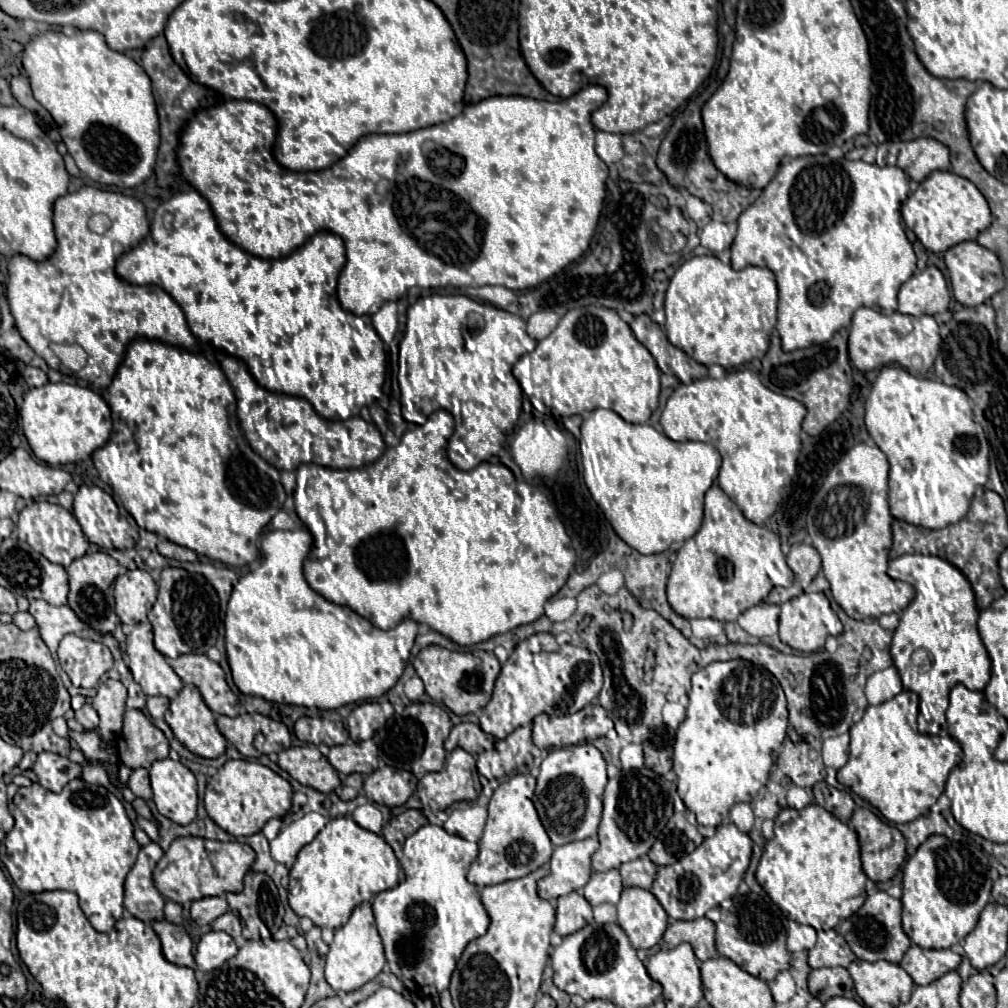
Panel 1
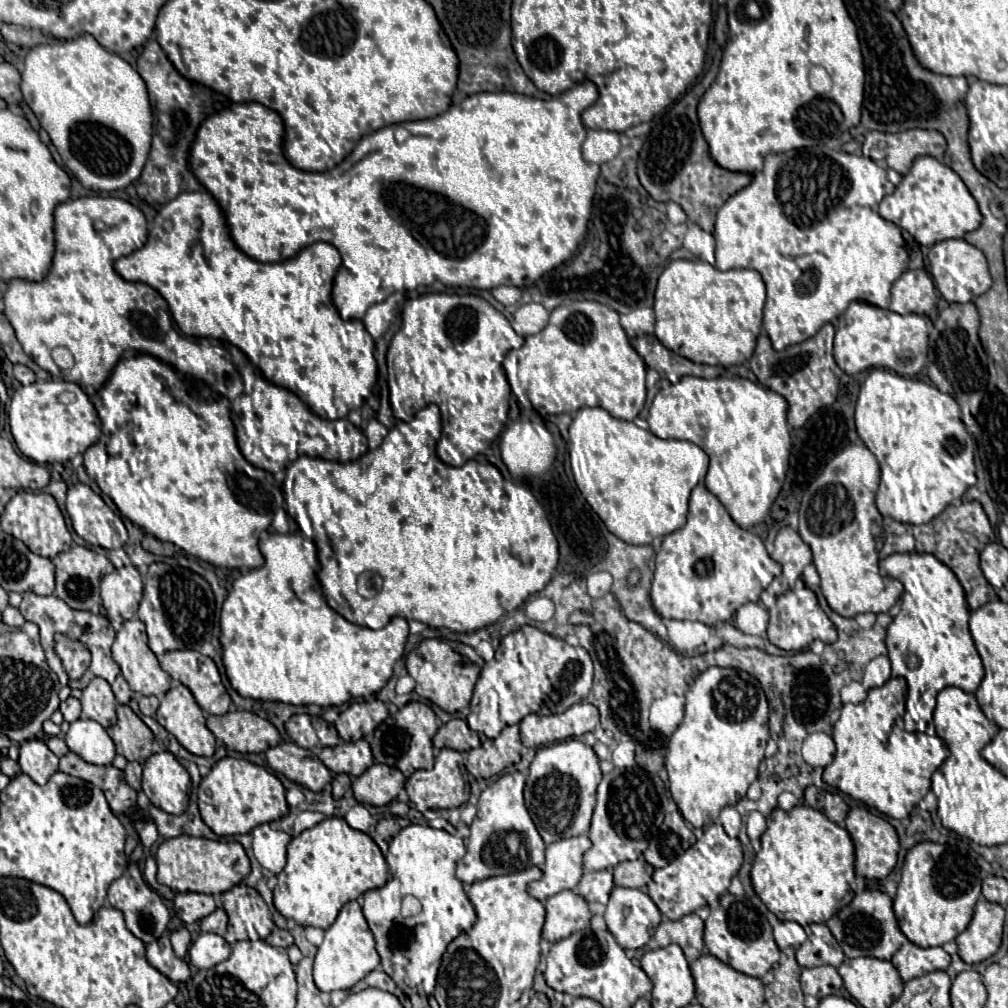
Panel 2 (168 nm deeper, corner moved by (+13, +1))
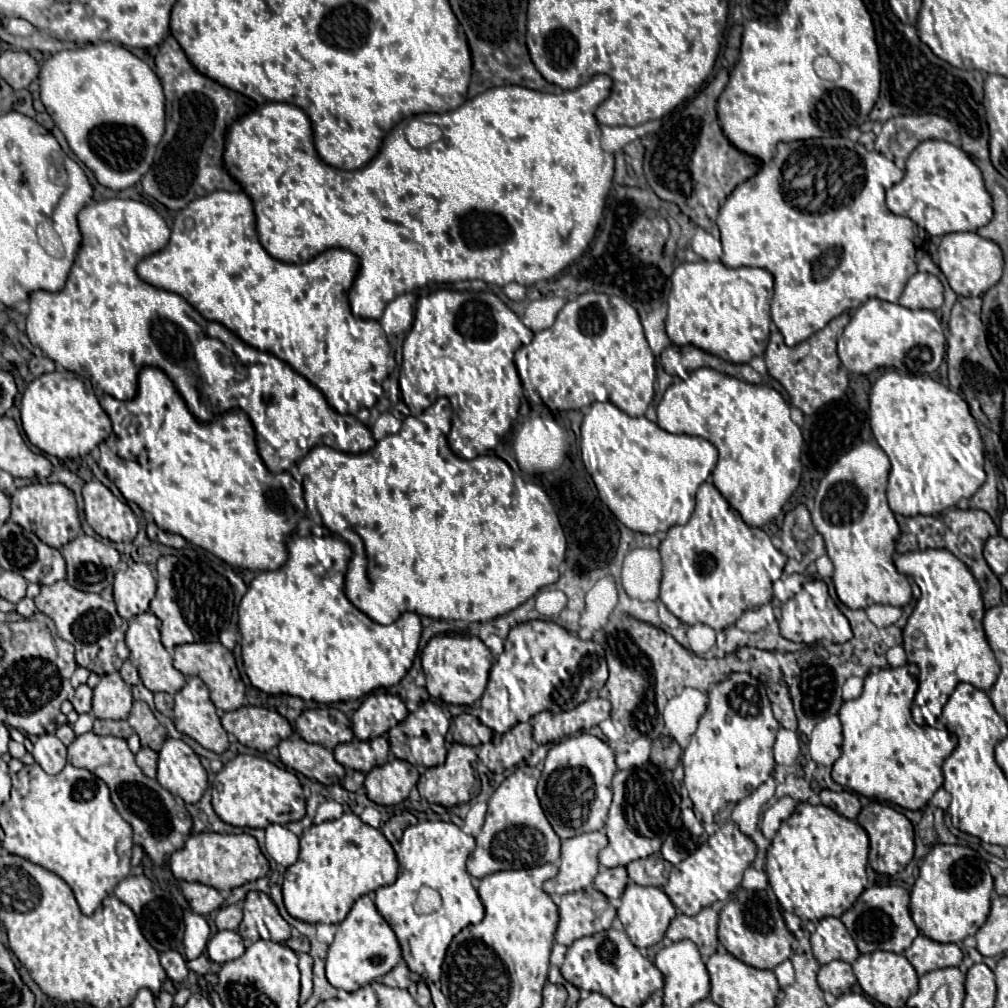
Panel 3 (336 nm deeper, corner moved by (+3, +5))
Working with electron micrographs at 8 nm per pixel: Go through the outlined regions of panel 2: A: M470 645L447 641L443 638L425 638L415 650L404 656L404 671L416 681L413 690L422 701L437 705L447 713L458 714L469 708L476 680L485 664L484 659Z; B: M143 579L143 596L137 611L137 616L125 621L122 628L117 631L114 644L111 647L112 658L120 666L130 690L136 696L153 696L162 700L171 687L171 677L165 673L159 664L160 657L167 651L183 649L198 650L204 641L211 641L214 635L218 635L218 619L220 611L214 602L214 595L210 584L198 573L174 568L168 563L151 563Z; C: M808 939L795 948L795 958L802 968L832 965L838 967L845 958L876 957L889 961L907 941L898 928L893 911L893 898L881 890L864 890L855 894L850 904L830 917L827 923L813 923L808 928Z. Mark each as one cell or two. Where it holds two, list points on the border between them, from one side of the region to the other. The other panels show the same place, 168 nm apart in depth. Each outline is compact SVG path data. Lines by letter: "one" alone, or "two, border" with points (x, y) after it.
A: one
B: two, border (137, 615), (137, 618), (144, 625), (147, 645), (159, 657)
C: two, border (824, 924), (828, 927), (845, 957)

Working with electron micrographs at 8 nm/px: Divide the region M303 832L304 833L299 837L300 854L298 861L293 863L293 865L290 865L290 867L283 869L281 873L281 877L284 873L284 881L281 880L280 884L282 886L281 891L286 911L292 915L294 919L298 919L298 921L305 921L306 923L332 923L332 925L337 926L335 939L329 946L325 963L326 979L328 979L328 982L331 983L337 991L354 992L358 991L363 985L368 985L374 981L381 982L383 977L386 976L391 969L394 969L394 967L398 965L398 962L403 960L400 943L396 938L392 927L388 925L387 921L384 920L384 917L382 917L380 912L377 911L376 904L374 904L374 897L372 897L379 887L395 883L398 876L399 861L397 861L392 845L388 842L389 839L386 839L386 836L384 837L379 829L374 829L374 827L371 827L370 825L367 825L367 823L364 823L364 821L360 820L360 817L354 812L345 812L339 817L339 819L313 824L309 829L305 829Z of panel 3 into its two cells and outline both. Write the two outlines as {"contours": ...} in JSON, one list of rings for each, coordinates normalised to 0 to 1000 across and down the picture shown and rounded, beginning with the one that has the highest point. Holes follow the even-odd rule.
{"contours":[[[[342,806],[338,811],[336,811],[336,813],[311,817],[307,822],[303,822],[301,825],[302,826],[297,830],[298,847],[296,854],[291,856],[291,858],[288,858],[288,860],[281,862],[279,870],[282,866],[282,874],[278,874],[284,904],[290,908],[292,912],[301,915],[303,914],[304,916],[329,916],[329,918],[334,919],[336,916],[341,914],[342,910],[345,909],[351,895],[353,895],[356,890],[363,887],[371,888],[376,880],[392,876],[396,864],[396,854],[394,854],[389,838],[385,835],[386,832],[383,832],[383,829],[381,830],[380,826],[378,826],[376,822],[371,822],[371,820],[368,820],[367,818],[364,818],[364,816],[361,816],[361,814],[357,813],[357,811],[351,806]]],[[[363,887],[351,895],[345,909],[334,918],[331,935],[324,944],[323,971],[336,984],[351,984],[360,977],[378,974],[399,952],[399,941],[389,920],[374,904],[371,890]]]]}

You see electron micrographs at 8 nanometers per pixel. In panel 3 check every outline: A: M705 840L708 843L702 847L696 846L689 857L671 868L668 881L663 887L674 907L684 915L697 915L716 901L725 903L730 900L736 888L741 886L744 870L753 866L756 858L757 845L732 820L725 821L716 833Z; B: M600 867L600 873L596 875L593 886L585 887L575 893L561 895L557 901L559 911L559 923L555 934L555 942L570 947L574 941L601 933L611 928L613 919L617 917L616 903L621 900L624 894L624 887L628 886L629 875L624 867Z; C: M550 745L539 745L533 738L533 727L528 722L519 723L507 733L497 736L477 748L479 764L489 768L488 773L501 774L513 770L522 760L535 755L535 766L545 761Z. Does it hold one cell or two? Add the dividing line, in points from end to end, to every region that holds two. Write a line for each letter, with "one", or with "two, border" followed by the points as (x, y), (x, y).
A: one
B: two, border (593, 885), (603, 894), (614, 903)
C: one

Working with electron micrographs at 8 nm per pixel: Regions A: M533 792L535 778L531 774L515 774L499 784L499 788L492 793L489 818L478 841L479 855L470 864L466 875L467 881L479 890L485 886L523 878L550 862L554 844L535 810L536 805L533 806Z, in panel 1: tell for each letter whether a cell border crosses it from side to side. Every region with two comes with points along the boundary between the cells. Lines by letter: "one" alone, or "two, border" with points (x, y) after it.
A: one

